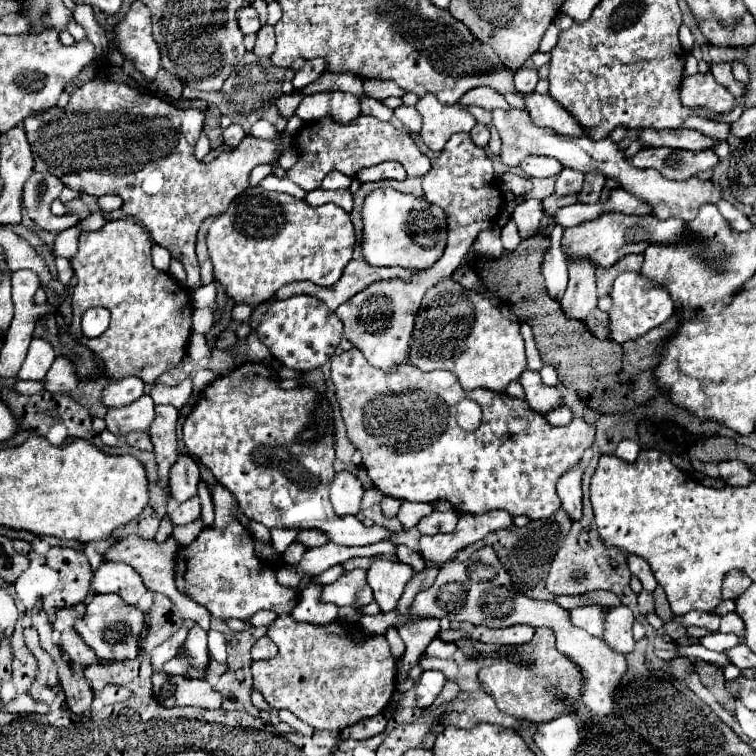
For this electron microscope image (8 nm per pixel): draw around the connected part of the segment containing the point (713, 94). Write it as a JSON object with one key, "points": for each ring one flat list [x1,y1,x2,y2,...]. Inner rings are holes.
{"points":[[709,71,689,75,683,81,681,101,685,105,703,105,717,111,729,111,735,105,735,97,725,91]]}

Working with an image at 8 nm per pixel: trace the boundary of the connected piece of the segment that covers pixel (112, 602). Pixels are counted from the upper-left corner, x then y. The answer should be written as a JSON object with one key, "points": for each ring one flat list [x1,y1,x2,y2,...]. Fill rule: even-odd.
{"points":[[93,595,87,603,85,615,75,623,77,633,83,641,95,649,97,657,103,661,125,661,139,655,141,639,145,637,145,611,139,607,129,607,119,595]]}

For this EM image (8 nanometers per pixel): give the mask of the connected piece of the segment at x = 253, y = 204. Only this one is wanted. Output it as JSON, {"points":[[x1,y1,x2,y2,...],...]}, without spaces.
{"points":[[263,187,245,189,223,215,215,217,207,233,207,247,209,257,215,265,215,277,223,283,227,295,233,301,241,301,247,305,269,301,283,285,293,281,313,281,315,285,331,287,341,277,343,267,349,263,353,243,355,231,349,213,341,207,333,203,311,207,287,193,265,191]]}

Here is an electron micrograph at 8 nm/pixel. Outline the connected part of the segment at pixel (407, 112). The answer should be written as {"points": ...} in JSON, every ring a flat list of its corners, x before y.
{"points":[[401,105,401,107,393,109,393,117,397,117,409,131,419,131,421,129,421,117,413,107]]}

